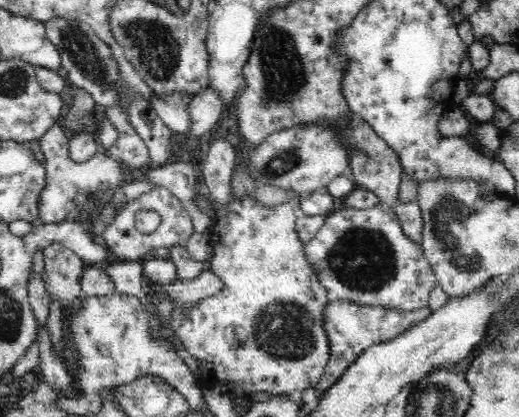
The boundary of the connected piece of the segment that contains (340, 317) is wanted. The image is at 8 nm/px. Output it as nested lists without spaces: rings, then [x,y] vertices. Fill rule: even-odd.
[[[346,299],[328,301],[323,308],[322,318],[323,327],[330,345],[330,358],[321,380],[314,386],[318,400],[326,389],[338,382],[338,378],[344,374],[343,372],[367,348],[394,339],[398,334],[410,330],[414,324],[426,320],[432,312],[432,309],[428,306],[424,306],[424,308],[412,312],[402,312],[395,308],[394,310],[388,310],[387,308],[380,308],[379,306],[370,307],[359,305]]]

